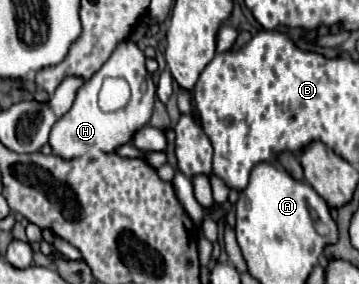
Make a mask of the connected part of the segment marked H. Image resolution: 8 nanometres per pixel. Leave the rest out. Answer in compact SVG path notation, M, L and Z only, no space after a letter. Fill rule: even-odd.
M122 40L108 62L78 90L74 106L54 124L54 130L50 132L50 146L54 154L70 160L70 158L96 158L102 152L114 152L118 146L130 142L132 134L140 130L144 124L150 122L152 106L156 98L156 84L150 76L150 72L144 66L144 54L132 40ZM104 78L124 78L130 86L130 100L126 108L116 112L102 112L98 106L98 92L102 88Z

